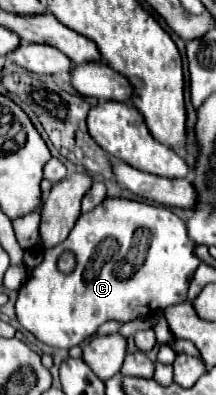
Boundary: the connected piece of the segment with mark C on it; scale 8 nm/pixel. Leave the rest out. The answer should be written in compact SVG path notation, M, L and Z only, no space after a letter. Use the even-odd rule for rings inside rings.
M108 197L92 213L80 215L66 241L46 249L42 263L30 271L32 275L28 277L26 285L18 291L16 317L18 323L24 329L28 329L34 337L38 337L42 343L56 349L70 349L94 337L98 327L110 319L118 319L126 323L136 317L146 317L156 309L166 309L168 305L176 305L184 301L186 299L184 279L186 279L186 295L188 295L190 275L194 275L198 265L200 261L194 255L194 243L186 233L186 225L170 209L146 205L140 201ZM136 235L148 235L148 245L144 245L144 249L138 247L138 243L134 241ZM66 249L72 249L78 259L78 265L70 275L60 273L56 265L60 253Z

